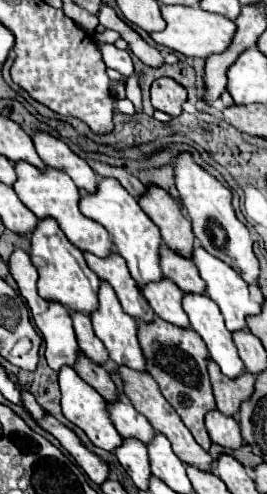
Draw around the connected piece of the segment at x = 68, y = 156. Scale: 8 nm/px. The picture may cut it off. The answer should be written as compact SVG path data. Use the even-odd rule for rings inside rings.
M36 132L32 140L38 156L46 162L46 166L66 172L76 182L76 186L88 194L98 190L98 176L92 172L86 160L76 156L60 138L54 138L46 132Z

